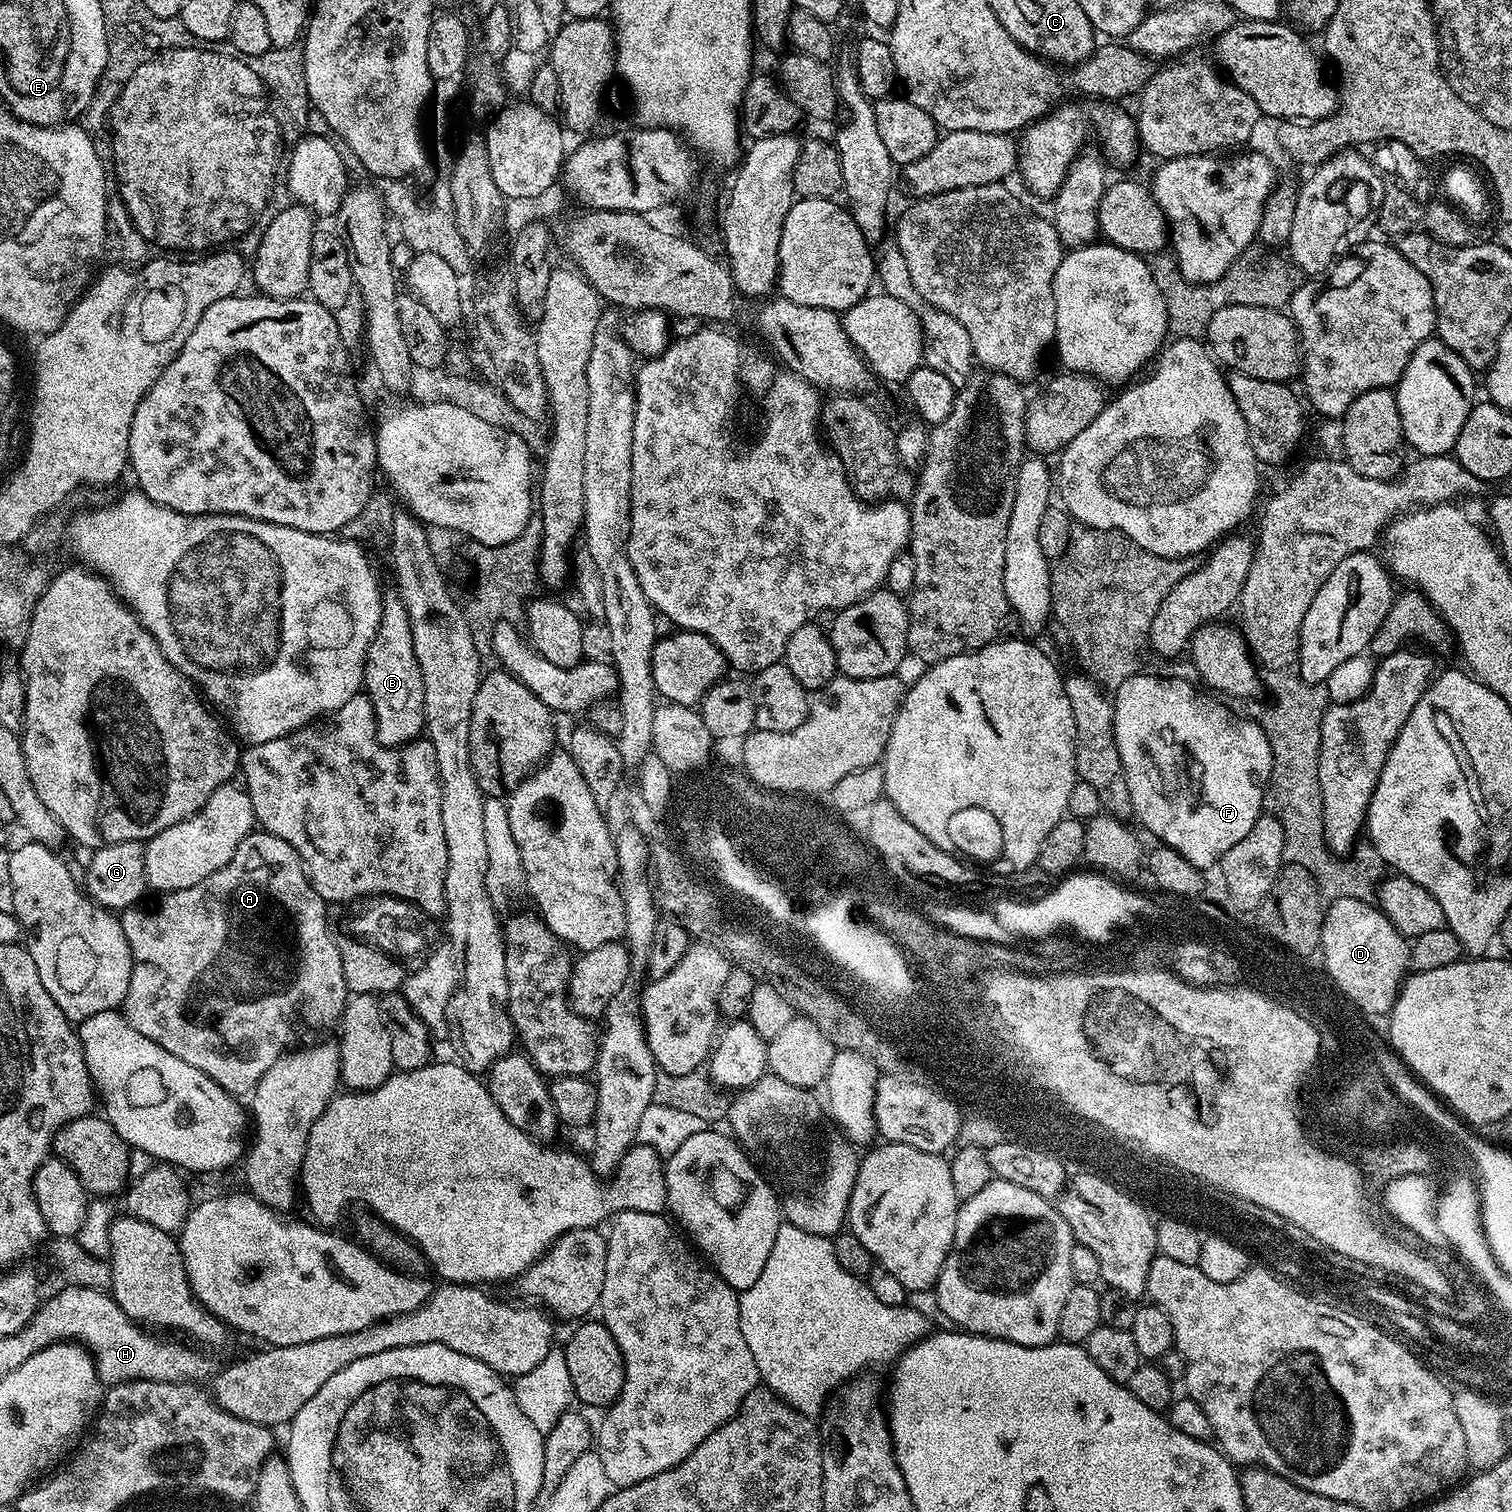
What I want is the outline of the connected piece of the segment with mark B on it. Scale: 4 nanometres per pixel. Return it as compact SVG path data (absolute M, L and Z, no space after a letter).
M391 595L384 596L380 625L364 659L362 688L374 706L378 742L388 748L399 748L424 732L424 687L418 658L414 658L414 638L410 634L406 606L399 595Z

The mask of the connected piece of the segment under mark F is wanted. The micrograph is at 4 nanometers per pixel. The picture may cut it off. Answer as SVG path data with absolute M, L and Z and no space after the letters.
M1137 674L1129 678L1126 682L1119 684L1114 689L1114 695L1111 697L1112 713L1114 714L1114 742L1118 746L1118 758L1122 758L1122 770L1126 770L1126 784L1130 786L1130 798L1132 799L1132 810L1135 819L1140 819L1139 827L1145 828L1148 832L1153 832L1157 836L1161 845L1178 850L1180 854L1196 868L1205 870L1212 865L1219 865L1220 859L1226 854L1226 850L1230 850L1232 846L1238 846L1238 842L1242 842L1242 838L1246 838L1246 834L1250 834L1250 830L1254 830L1254 822L1258 822L1258 818L1265 811L1264 808L1264 792L1266 796L1266 789L1269 787L1272 779L1272 751L1270 750L1270 742L1266 738L1263 727L1259 723L1256 724L1252 720L1247 720L1244 716L1239 716L1236 712L1231 712L1226 705L1223 704L1223 699L1217 698L1215 695L1209 694L1207 691L1196 692L1196 688L1188 680L1183 680L1180 676L1144 676L1145 674Z

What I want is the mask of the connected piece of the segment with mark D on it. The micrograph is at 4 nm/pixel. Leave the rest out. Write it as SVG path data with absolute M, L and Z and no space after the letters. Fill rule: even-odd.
M1338 898L1327 905L1320 943L1324 951L1328 952L1328 964L1332 969L1332 975L1344 985L1344 991L1362 1005L1367 1011L1365 1017L1387 1017L1392 1011L1392 1005L1406 979L1406 973L1410 968L1410 944L1409 941L1389 922L1384 913L1375 903L1358 898Z

